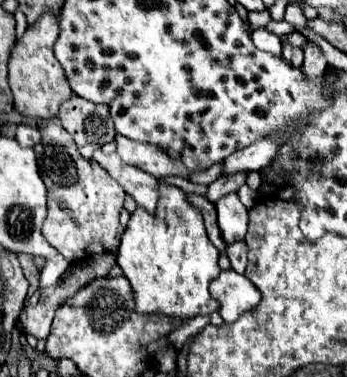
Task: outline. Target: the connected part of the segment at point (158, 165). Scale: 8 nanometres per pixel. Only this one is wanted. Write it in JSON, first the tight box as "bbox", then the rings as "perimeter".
{"bbox":[115,135,191,179],"perimeter":[[[117,135],[115,143],[117,143],[117,153],[125,163],[147,171],[157,179],[165,175],[181,175],[181,177],[191,175],[191,171],[179,159],[171,159],[167,153],[163,153],[163,149],[155,145],[131,141],[123,135]]]}

